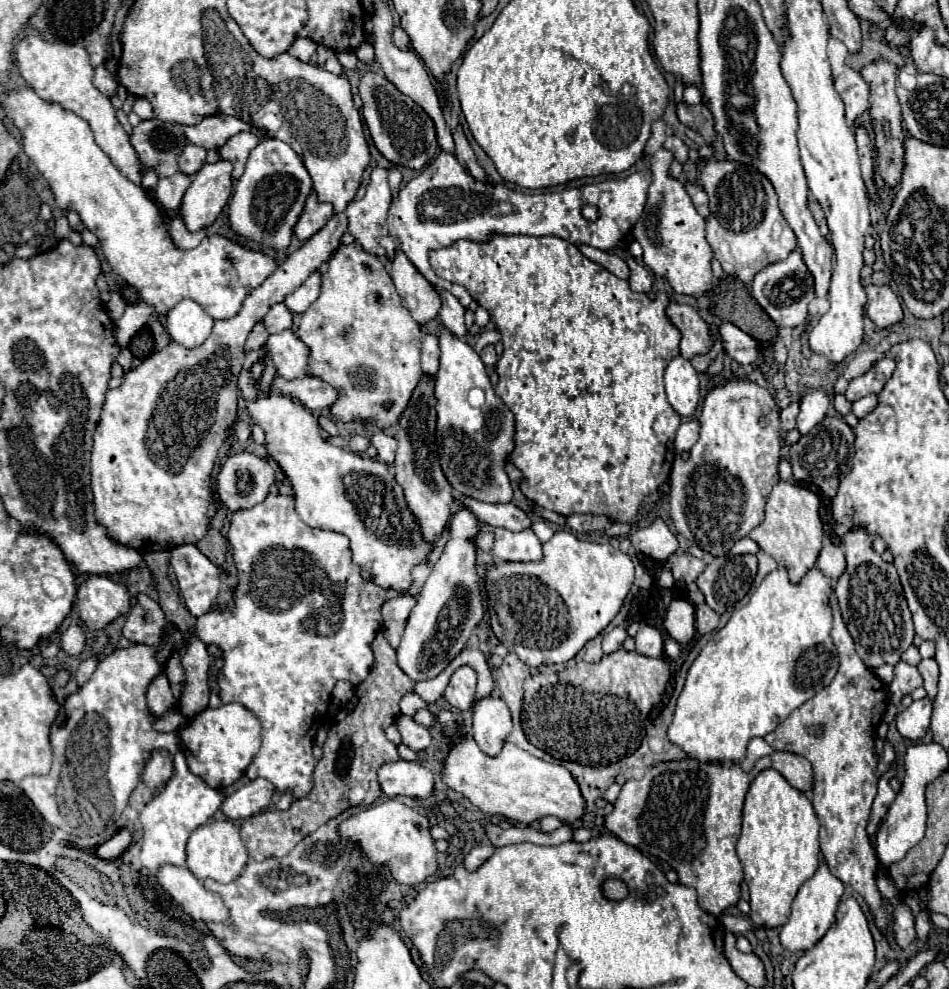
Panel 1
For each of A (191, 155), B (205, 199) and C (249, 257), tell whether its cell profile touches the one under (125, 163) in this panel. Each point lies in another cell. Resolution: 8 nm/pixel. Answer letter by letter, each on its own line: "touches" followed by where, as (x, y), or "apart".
A: apart
B: apart
C: touches (91, 131)

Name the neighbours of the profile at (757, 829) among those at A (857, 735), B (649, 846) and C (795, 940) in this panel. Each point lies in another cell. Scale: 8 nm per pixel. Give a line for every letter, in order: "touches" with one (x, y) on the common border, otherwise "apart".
A: touches (818, 829)
B: touches (743, 804)
C: touches (797, 892)

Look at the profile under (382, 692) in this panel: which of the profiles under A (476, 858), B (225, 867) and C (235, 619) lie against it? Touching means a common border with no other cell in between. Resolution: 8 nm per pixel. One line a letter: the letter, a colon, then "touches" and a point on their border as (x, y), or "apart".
A: apart
B: touches (243, 840)
C: touches (373, 657)

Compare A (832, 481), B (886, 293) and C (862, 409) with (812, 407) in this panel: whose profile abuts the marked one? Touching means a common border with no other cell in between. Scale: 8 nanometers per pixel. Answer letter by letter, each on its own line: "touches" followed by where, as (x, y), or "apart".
A: touches (813, 426)
B: apart
C: apart

